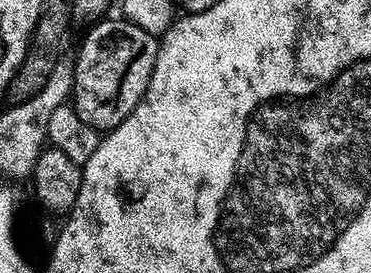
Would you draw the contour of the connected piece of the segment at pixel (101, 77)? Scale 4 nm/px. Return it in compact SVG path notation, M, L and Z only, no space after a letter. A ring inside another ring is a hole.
M124 18L111 19L101 19L86 31L87 36L81 44L76 60L73 60L71 100L74 110L85 124L91 125L99 132L108 132L117 127L137 106L138 100L145 94L147 84L150 82L159 48L159 40L156 35L139 28Z

